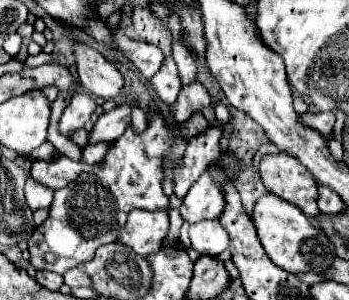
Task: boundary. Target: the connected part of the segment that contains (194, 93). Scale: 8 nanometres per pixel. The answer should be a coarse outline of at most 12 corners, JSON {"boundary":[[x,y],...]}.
{"boundary":[[199,82],[181,88],[169,112],[175,122],[185,122],[211,104]]}

